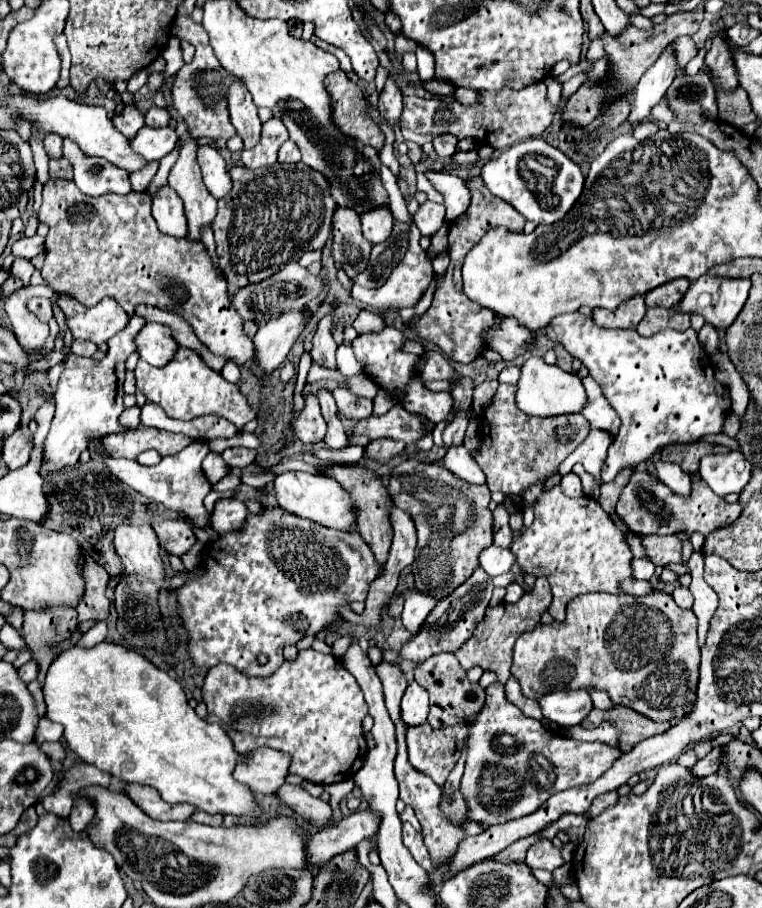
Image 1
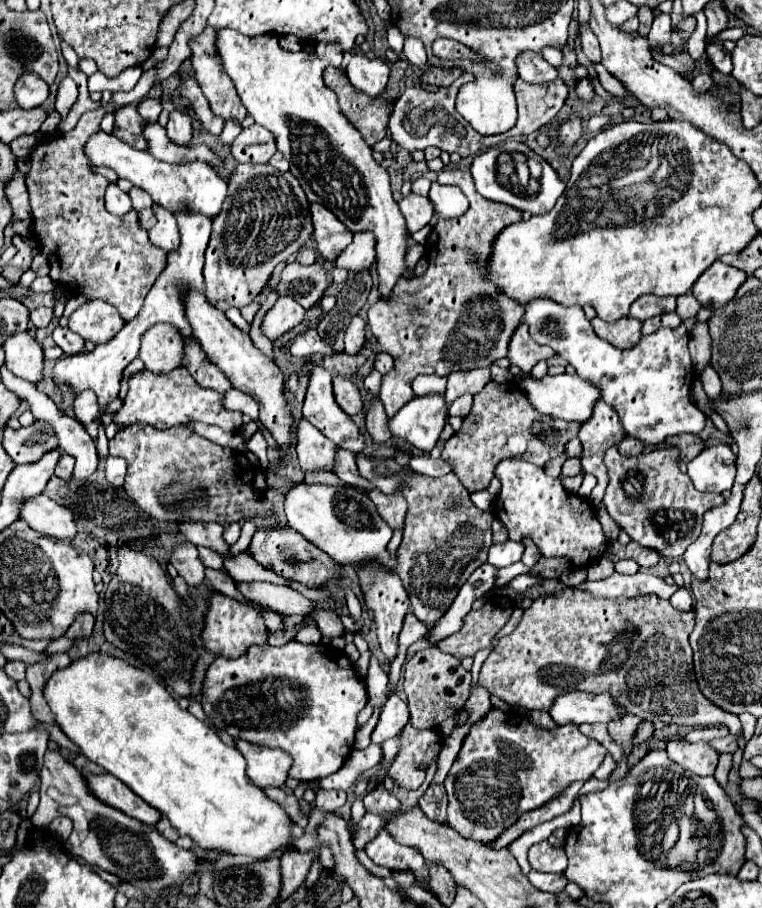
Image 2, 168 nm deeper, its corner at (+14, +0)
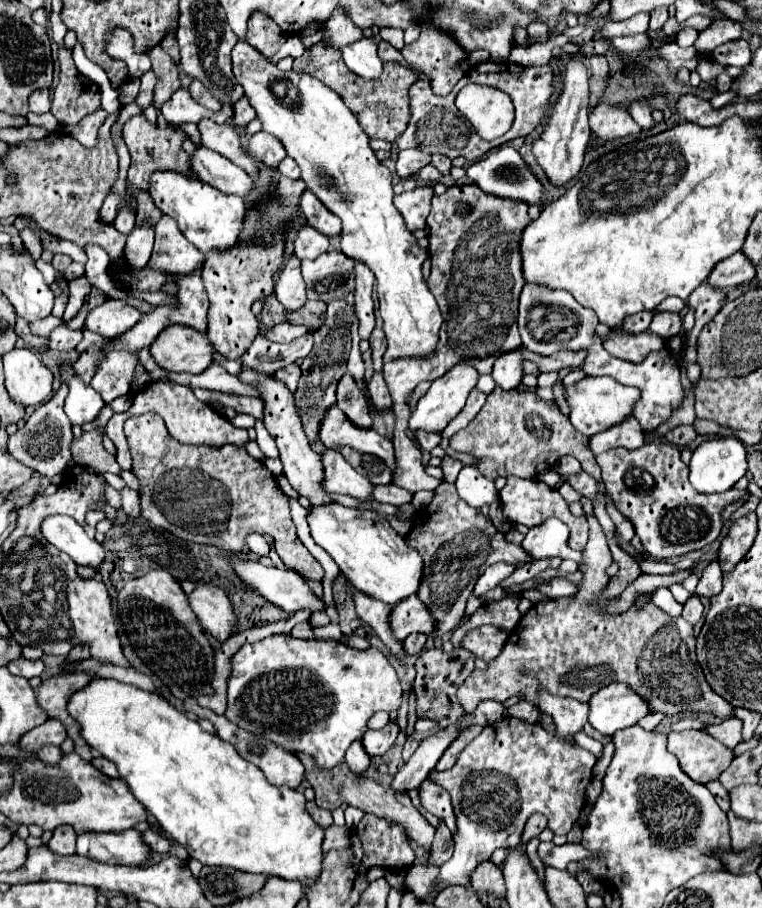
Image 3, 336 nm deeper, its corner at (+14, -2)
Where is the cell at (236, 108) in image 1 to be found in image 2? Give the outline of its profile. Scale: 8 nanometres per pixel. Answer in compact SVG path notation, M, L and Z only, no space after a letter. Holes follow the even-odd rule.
M206 26L206 30L190 42L192 70L204 96L210 102L212 112L222 116L224 122L234 120L236 124L242 124L246 108L242 106L232 80L220 66L214 48L214 30L216 30L214 26Z

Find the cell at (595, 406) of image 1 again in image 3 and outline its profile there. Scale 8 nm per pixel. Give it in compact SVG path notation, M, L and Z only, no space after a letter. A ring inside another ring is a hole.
M628 418L622 424L600 432L590 438L590 448L598 456L602 452L608 452L610 448L624 447L628 450L636 450L644 444L644 430L638 424L636 418Z

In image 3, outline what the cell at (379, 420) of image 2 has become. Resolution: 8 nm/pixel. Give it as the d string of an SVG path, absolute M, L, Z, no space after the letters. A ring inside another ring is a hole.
M374 372L372 380L368 382L368 392L370 392L372 402L376 404L378 410L382 410L382 408L390 408L390 406L392 406L390 392L388 392L388 388L386 388L386 380L384 380L382 372Z

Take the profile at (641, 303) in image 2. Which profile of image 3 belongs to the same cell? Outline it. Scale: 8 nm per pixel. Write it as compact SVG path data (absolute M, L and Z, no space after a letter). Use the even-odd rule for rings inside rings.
M638 312L630 318L626 318L626 324L622 324L622 328L626 332L632 332L632 334L638 334L638 332L646 332L648 326L650 326L650 320L652 320L652 312Z

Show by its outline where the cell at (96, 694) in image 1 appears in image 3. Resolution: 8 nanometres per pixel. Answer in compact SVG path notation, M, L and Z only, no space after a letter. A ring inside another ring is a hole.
M108 678L92 680L70 698L68 712L80 722L84 740L118 766L120 778L160 826L182 844L190 856L206 866L228 866L242 872L278 876L284 880L318 880L322 874L324 830L306 810L300 790L272 786L264 772L246 762L232 744L208 734L198 722L188 720L162 696Z

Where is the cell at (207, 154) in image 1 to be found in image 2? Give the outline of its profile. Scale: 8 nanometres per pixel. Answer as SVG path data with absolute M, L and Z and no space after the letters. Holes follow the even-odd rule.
M104 130L94 132L94 136L88 138L86 156L90 158L92 166L106 166L118 174L118 178L130 180L134 186L146 190L152 200L170 212L178 208L192 208L196 212L206 214L208 218L216 216L220 212L222 200L226 198L226 182L216 174L216 170L206 162L190 162L190 164L169 164L154 158L148 152L136 150L128 146L126 142L118 140L112 134L106 134Z

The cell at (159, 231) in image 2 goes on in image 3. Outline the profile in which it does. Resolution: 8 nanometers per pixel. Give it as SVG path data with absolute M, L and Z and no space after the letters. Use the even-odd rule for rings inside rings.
M164 216L156 224L156 242L154 242L154 252L148 262L150 270L156 272L166 272L166 274L190 274L198 268L202 268L206 256L194 248L178 232L178 224L170 220L170 216Z

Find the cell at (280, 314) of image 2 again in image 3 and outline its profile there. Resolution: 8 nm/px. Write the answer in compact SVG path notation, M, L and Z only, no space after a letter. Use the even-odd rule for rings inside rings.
M290 256L284 262L284 266L276 278L274 296L286 310L298 310L298 308L302 308L302 304L306 304L306 300L308 300L306 284L302 280L300 262L296 260L296 256Z

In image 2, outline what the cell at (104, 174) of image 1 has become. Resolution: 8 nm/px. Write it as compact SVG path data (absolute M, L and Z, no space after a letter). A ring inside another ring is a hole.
M110 182L108 184L108 196L106 196L106 210L110 214L116 214L116 216L122 216L126 212L130 212L132 208L132 202L130 202L130 196L126 192L122 192L116 182Z

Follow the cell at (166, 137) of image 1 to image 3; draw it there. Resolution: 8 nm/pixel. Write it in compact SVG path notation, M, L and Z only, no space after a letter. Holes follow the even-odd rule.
M198 148L192 156L192 168L198 178L224 194L246 196L254 188L252 178L230 160L220 156L218 152L210 152L208 148Z

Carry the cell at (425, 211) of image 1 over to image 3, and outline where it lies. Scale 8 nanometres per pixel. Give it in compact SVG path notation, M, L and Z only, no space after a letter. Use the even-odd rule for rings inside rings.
M418 186L410 192L402 192L400 196L394 196L394 206L404 216L410 232L424 228L426 218L430 214L432 196L434 196L434 190L428 186Z

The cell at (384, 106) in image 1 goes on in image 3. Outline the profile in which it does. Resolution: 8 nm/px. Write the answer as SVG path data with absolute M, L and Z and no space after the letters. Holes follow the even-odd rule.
M362 36L354 44L342 48L344 64L362 78L378 78L382 74L382 60L378 58L378 42L370 36Z

